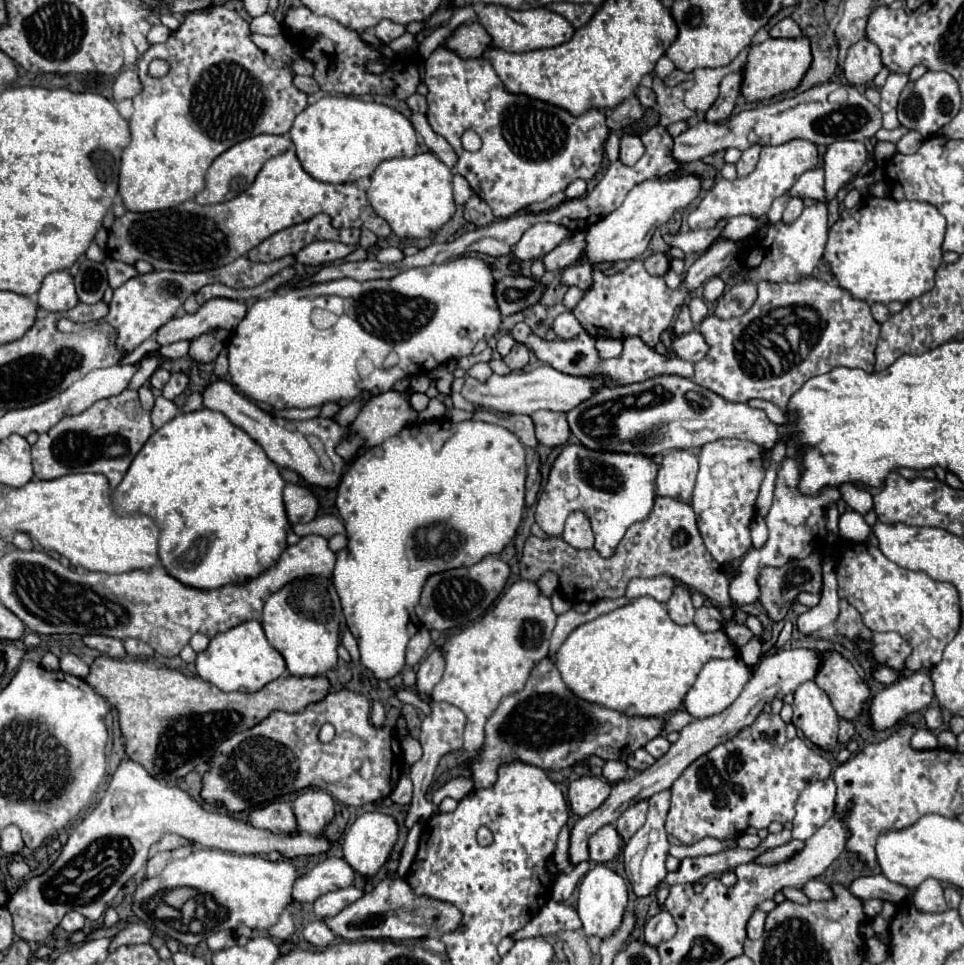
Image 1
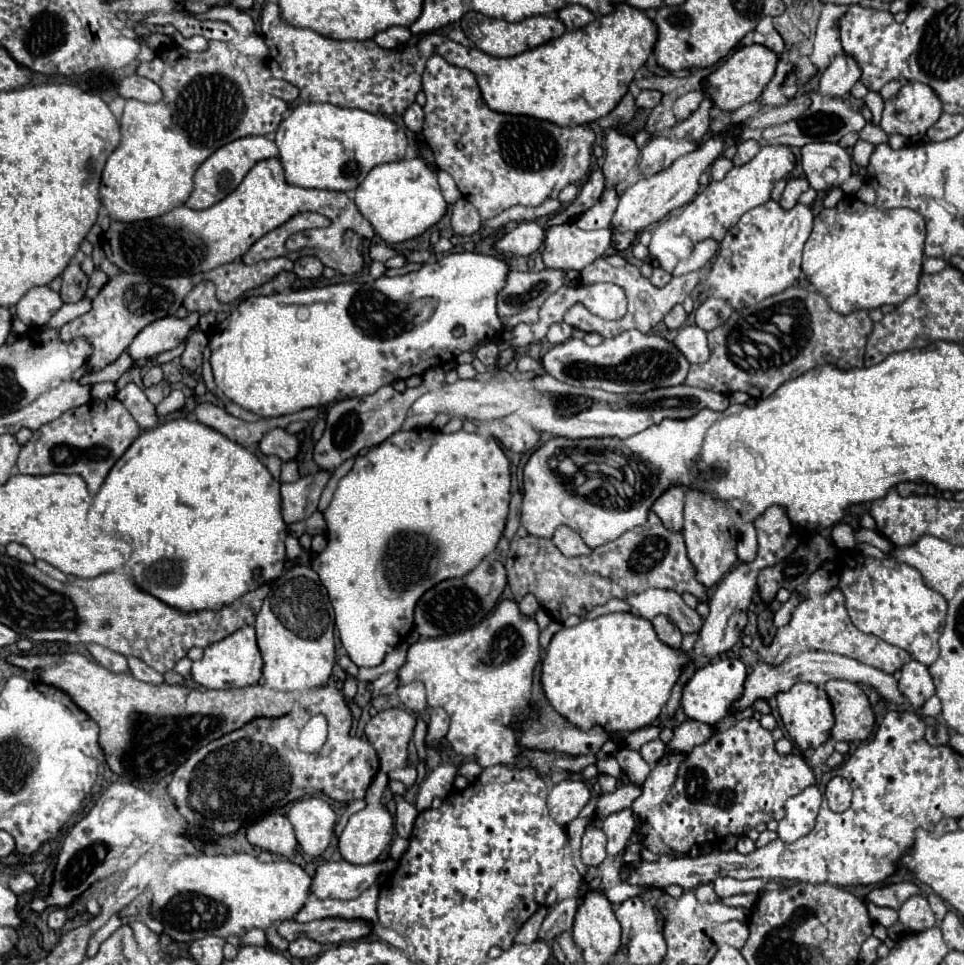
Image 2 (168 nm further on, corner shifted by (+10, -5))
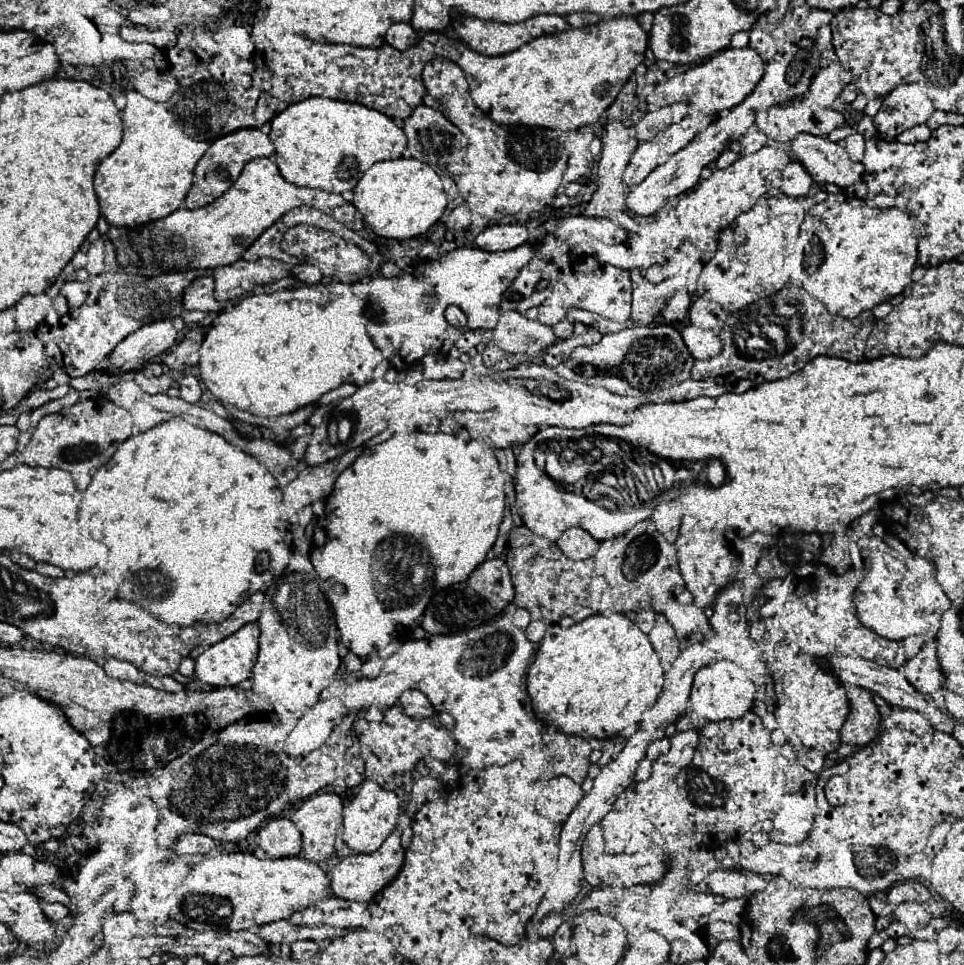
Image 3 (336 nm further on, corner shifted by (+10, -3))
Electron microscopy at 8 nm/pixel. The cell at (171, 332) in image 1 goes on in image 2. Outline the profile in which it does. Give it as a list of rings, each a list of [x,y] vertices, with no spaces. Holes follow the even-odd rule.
[[[191,312],[183,320],[177,316],[155,320],[135,336],[135,340],[127,348],[127,354],[137,362],[137,360],[157,356],[165,350],[173,350],[175,346],[179,346],[179,342],[187,338],[189,330],[197,326],[197,320],[199,320],[197,312]]]

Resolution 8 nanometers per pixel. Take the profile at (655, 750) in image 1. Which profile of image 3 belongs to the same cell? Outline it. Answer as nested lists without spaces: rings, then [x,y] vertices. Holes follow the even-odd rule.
[[[659,738],[659,740],[655,740],[651,746],[649,746],[649,752],[647,752],[647,758],[651,758],[651,760],[655,760],[657,756],[661,756],[661,754],[665,754],[669,750],[669,738]]]

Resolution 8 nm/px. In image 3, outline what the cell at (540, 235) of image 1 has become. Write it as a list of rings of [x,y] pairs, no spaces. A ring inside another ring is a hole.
[[[491,224],[477,238],[475,244],[483,250],[513,250],[529,242],[525,224]]]

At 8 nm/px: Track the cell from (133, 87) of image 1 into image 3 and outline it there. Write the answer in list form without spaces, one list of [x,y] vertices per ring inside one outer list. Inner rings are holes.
[[[151,68],[135,78],[133,88],[135,92],[139,92],[141,96],[153,102],[165,102],[175,90],[175,80],[169,74],[161,74],[155,68]]]

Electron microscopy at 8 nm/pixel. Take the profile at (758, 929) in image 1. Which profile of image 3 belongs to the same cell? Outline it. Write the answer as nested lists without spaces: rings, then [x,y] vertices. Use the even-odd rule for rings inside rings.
[[[711,922],[707,928],[715,940],[735,940],[739,934],[733,924],[725,924],[725,922]]]

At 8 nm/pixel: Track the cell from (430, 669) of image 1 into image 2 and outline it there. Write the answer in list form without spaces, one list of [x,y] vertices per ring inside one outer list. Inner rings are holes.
[[[413,682],[407,686],[399,686],[397,694],[401,698],[401,702],[413,710],[413,712],[425,712],[427,710],[427,698],[425,698],[425,686],[421,682]]]

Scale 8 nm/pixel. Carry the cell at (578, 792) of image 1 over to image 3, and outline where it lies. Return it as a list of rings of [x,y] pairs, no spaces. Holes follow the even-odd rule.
[[[555,776],[539,794],[537,810],[553,822],[565,822],[579,800],[585,796],[585,790],[569,776]]]

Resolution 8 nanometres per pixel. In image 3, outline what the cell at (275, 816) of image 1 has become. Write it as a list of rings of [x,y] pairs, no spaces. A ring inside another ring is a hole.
[[[273,816],[263,822],[255,842],[271,858],[293,856],[301,850],[301,832],[291,820],[283,816]]]

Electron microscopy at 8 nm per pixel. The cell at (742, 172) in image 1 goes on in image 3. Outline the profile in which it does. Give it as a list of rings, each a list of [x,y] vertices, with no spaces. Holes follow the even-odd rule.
[[[751,126],[749,132],[745,134],[745,138],[741,140],[741,154],[753,154],[759,148],[763,148],[765,142],[767,142],[767,136],[761,130],[757,130],[755,126]]]

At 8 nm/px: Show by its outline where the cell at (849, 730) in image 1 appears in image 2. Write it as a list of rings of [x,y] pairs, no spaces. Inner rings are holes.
[[[827,740],[825,744],[821,744],[815,752],[813,752],[813,756],[809,758],[809,766],[811,768],[815,768],[815,766],[821,766],[821,764],[825,764],[825,760],[833,754],[833,740]]]

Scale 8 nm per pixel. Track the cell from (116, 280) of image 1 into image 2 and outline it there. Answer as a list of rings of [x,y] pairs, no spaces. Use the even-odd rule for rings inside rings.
[[[95,270],[95,272],[89,276],[89,290],[85,292],[85,298],[93,300],[93,298],[99,294],[99,290],[105,286],[107,280],[109,280],[107,274],[103,274],[101,270]]]

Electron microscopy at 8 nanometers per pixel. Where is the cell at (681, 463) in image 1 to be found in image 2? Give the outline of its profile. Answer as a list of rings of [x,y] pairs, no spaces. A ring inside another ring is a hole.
[[[681,486],[669,488],[655,504],[653,512],[661,518],[663,526],[673,532],[681,532],[683,528],[683,504],[685,504],[685,490]]]

